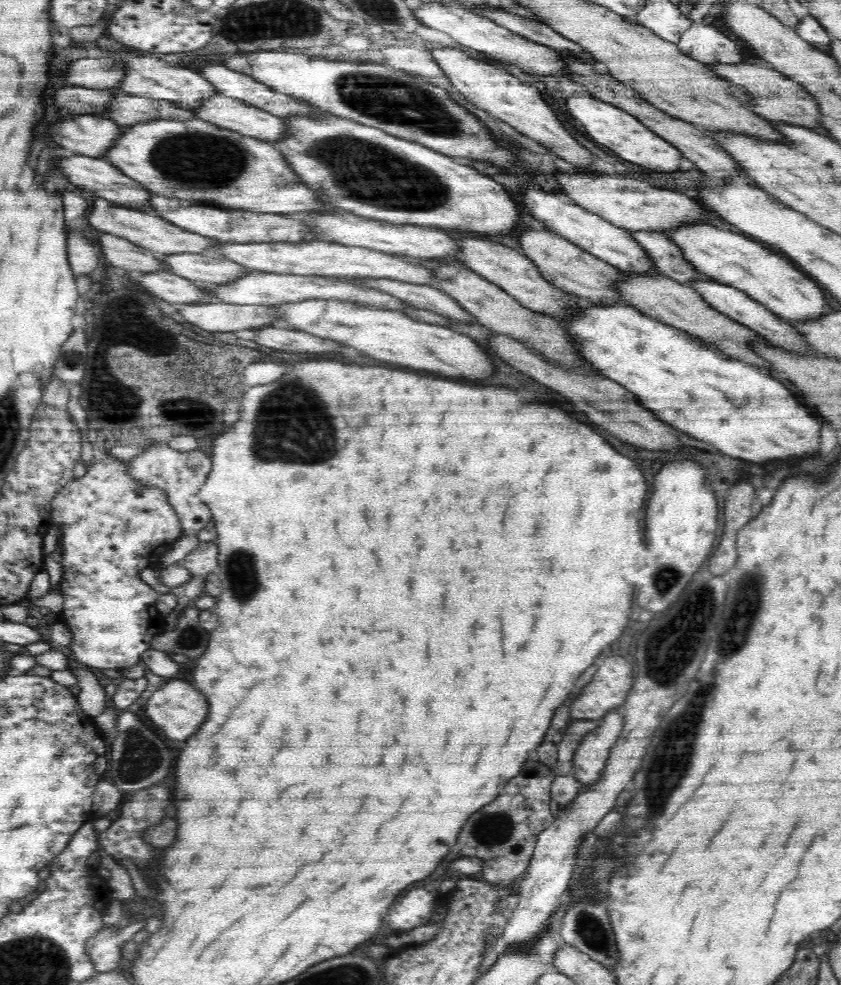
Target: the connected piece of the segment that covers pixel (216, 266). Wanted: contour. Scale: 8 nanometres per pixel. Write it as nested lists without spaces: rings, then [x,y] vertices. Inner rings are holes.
[[[191,252],[163,255],[163,265],[171,273],[193,281],[204,289],[232,282],[254,271],[223,256],[208,257],[206,254]]]

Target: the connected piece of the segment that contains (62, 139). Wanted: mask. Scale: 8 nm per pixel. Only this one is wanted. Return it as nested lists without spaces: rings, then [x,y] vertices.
[[[83,114],[54,122],[48,134],[54,136],[52,142],[66,148],[66,152],[102,158],[102,154],[124,134],[124,128],[106,116]]]

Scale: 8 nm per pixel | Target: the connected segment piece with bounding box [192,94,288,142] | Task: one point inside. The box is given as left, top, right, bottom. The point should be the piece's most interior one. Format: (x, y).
(236, 115)

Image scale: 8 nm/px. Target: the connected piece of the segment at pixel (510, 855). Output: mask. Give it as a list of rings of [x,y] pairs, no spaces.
[[[534,751],[528,753],[528,762],[522,772],[504,786],[504,792],[492,804],[468,818],[456,842],[462,856],[479,858],[483,862],[482,870],[472,874],[472,878],[478,880],[480,876],[480,880],[494,887],[509,887],[518,881],[530,864],[538,835],[555,822],[551,784],[556,772],[538,762]]]

